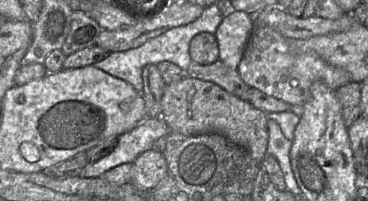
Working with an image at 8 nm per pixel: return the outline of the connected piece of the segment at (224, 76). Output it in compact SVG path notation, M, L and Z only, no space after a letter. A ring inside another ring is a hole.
M219 59L211 64L198 64L194 61L189 65L186 76L211 81L228 93L235 95L243 101L248 101L248 86L237 69L231 68Z

